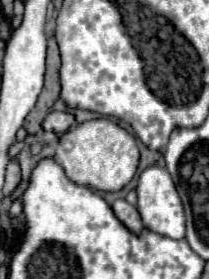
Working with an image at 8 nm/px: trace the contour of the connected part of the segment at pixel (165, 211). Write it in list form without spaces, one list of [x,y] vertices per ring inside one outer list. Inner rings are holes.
[[[152,165],[152,167],[144,169],[140,173],[136,193],[138,193],[138,213],[142,217],[142,225],[148,231],[154,231],[154,233],[160,233],[160,235],[166,235],[172,239],[184,239],[184,235],[186,235],[184,207],[182,207],[178,191],[174,187],[174,181],[170,179],[170,173],[164,167]]]

